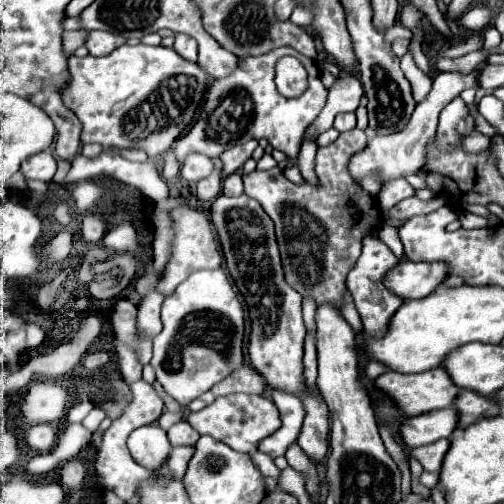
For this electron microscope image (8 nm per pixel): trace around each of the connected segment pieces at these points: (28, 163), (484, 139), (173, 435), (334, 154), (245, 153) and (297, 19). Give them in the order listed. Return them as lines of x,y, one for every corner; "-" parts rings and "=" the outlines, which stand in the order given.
43,151
43,155
33,155
31,159
25,159
21,165
21,173
25,179
39,179
43,183
49,183
55,175
57,163
51,151
=
477,131
473,132
463,141
464,150
470,154
478,154
487,149
490,145
490,138
=
187,421
175,423
175,425
167,431
167,435
169,435
169,443
171,443
173,447
177,447
177,445
195,445
197,439
199,439
199,433
197,433
=
355,127
341,133
331,145
317,149
315,171
321,179
319,187
311,187
309,183
293,185
285,179
279,167
243,173
245,193
257,199
275,223
287,283
303,297
313,297
317,305
331,303
341,307
341,297
347,291
345,277
359,257
361,239
367,231
375,231
379,225
379,209
371,195
347,175
347,159
363,147
365,133
=
247,141
247,143
243,143
243,145
237,145
237,147
229,149
229,151
225,151
225,153
221,155
223,175
235,173
235,171
251,157
251,153
255,151
255,147
257,147
257,141
=
295,7
295,11
291,13
289,21
299,25
299,27
307,27
311,23
311,13
307,9
303,9
303,7

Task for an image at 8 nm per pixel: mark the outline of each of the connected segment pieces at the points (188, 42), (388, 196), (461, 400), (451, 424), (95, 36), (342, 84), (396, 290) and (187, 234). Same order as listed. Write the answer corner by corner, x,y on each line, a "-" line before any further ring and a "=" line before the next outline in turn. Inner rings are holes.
175,35
175,43
173,49
177,51
177,55
181,55
187,61
197,61
197,43
195,39
191,39
189,35
=
395,179
395,181
387,183
387,187
381,189
381,193
377,195
377,201
379,201
381,209
387,209
413,195
415,195
415,189
405,179
=
461,391
457,395
457,399
453,401
453,407
459,413
459,421
457,421
459,429
475,425
481,419
489,419
489,417
499,415
499,405
491,403
489,397
481,397
475,391
=
451,407
409,417
399,427
401,439
409,449
449,437
453,431
455,431
455,411
451,411
=
89,31
87,39
85,39
85,47
95,57
97,55
107,55
107,53
111,53
113,49
117,49
123,43
125,43
125,37
111,35
107,31
=
353,75
337,77
335,83
329,87
329,97
327,97
327,103
325,103
319,119
313,123
315,137
333,125
333,119
337,113
355,111
359,107
361,95
363,95
363,87
357,77
353,77
=
401,259
383,277
383,285
399,299
421,299
433,293
447,277
447,265
443,263
411,263
=
177,207
173,209
175,219
175,243
173,243
173,255
167,263
167,271
163,271
163,279
159,283
159,291
165,291
165,295
171,295
179,283
183,283
191,273
201,269
217,269
221,267
223,259
217,251
217,241
211,233
211,223
207,215
199,209
191,207

